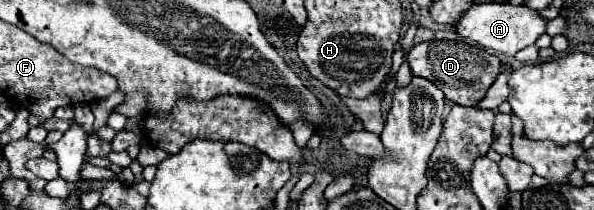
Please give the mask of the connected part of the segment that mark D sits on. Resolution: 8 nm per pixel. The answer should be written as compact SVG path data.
M423 41L409 51L407 59L413 75L433 81L447 99L467 107L477 105L501 73L501 61L495 55L465 41Z

